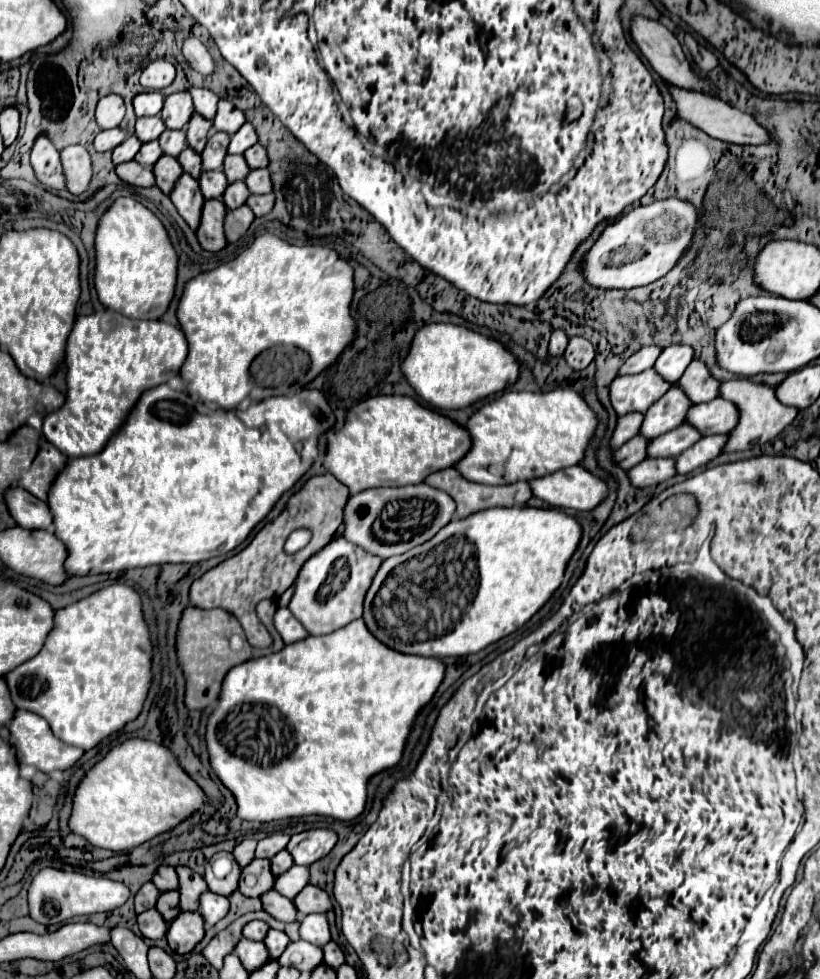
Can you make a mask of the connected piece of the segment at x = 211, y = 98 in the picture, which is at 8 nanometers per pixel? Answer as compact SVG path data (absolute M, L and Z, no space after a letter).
M190 89L192 93L192 99L194 99L194 107L196 107L196 113L204 115L206 119L214 119L216 115L216 105L220 101L220 97L216 93L212 93L210 89Z

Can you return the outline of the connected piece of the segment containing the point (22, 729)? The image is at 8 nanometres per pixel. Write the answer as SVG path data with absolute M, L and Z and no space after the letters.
M24 709L16 711L16 717L14 717L12 723L8 725L8 729L10 729L12 737L16 737L16 741L18 741L14 749L16 749L18 757L20 757L20 761L22 761L22 763L36 765L36 767L38 767L40 771L44 771L44 773L70 769L70 767L74 767L74 765L82 759L82 755L84 755L84 749L82 749L82 747L72 747L72 745L66 745L64 741L60 741L60 739L52 733L48 721L44 721L40 715L32 713L32 711L24 711Z

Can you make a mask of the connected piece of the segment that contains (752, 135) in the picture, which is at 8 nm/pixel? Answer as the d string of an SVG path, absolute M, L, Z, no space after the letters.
M670 85L670 93L678 105L678 115L682 119L688 119L688 123L700 127L704 133L708 133L714 139L720 139L724 143L736 143L736 145L766 145L766 143L774 141L770 131L766 127L762 127L758 121L754 121L752 115L742 113L740 109L736 109L716 97L700 95L700 93L686 91L686 89L672 87L672 85Z

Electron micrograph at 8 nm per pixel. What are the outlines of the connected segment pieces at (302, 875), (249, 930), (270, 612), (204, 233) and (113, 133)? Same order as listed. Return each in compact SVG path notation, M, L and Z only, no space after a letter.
M294 865L292 871L276 877L276 891L280 891L288 899L294 899L308 883L310 883L310 871L308 871L308 867Z
M252 921L252 923L248 923L246 927L244 927L244 937L246 939L252 939L252 941L264 941L264 937L266 937L266 933L268 933L268 923L264 923L264 921Z
M266 599L266 601L260 601L260 603L258 603L258 615L260 615L260 621L268 627L268 631L270 631L270 633L272 633L272 637L276 639L276 651L280 651L280 649L284 647L284 643L282 643L282 639L280 639L278 631L274 629L274 613L276 613L276 609L278 609L276 601L270 601L270 599Z
M208 199L204 203L202 223L196 231L198 241L206 251L220 251L226 247L224 219L226 219L226 205L220 199Z
M108 129L108 131L100 131L94 139L94 147L96 151L112 151L116 149L122 141L126 139L126 131L122 129Z

